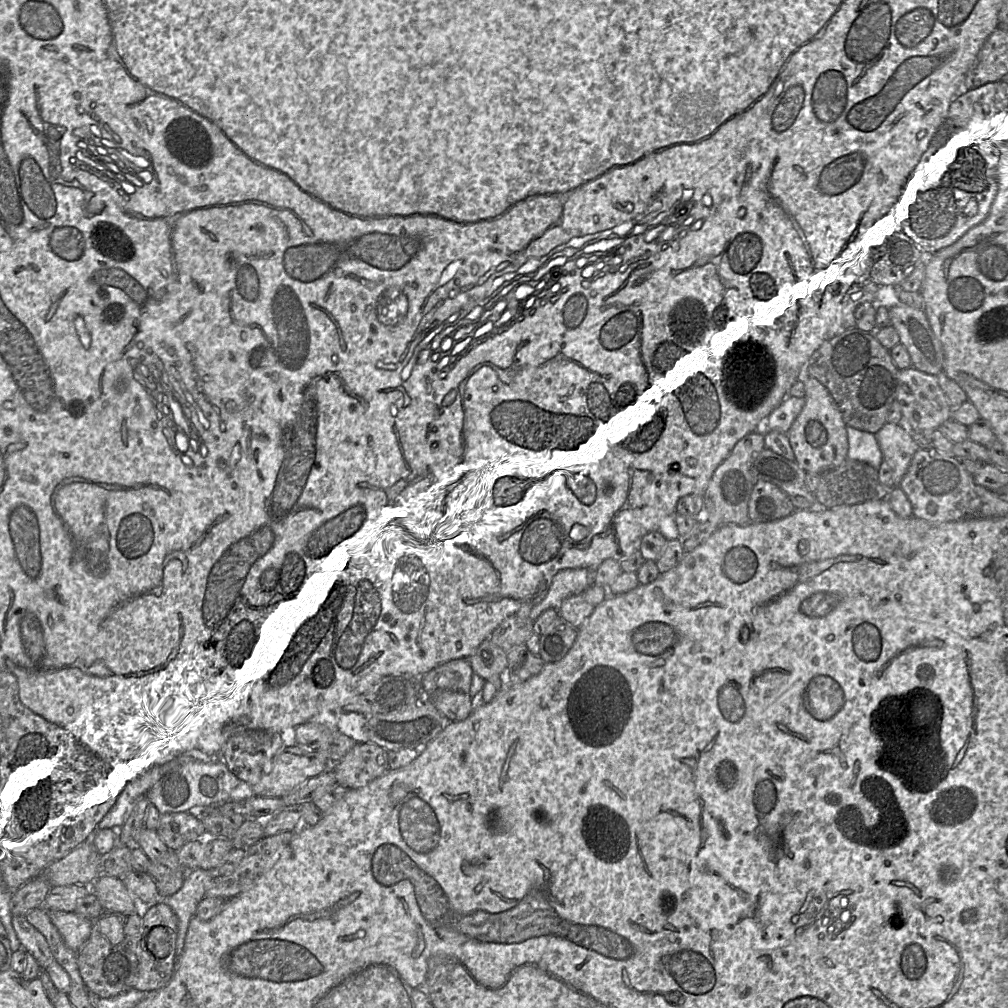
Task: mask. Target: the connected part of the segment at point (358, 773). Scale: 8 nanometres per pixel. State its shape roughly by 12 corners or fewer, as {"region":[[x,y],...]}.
{"region":[[356,744],[332,771],[339,786],[364,787],[388,771],[387,751]]}

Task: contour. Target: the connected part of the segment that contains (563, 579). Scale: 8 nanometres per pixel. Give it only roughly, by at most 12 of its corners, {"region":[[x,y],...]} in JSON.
{"region":[[586,568],[557,572],[543,600],[530,610],[534,621],[546,609],[589,587]]}

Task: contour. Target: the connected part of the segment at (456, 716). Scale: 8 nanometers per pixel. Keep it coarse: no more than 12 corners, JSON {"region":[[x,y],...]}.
{"region":[[440,690],[430,700],[446,723],[472,713],[467,693]]}

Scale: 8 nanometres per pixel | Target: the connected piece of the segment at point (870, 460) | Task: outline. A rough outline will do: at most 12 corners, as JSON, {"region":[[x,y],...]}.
{"region":[[848,425],[847,458],[878,470],[883,454],[875,434]]}

